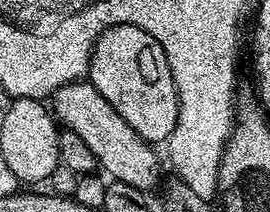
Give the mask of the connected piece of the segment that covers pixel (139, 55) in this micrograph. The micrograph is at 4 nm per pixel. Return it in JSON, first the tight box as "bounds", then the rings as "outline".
{"bounds":[88,23,178,145],"outline":[[[121,23],[115,27],[110,27],[94,43],[94,52],[90,54],[90,70],[88,72],[88,81],[140,133],[140,137],[145,139],[151,145],[165,144],[169,140],[172,129],[176,127],[178,120],[178,90],[174,84],[174,74],[170,71],[168,61],[164,57],[164,49],[144,29],[140,29],[131,23]]]}

